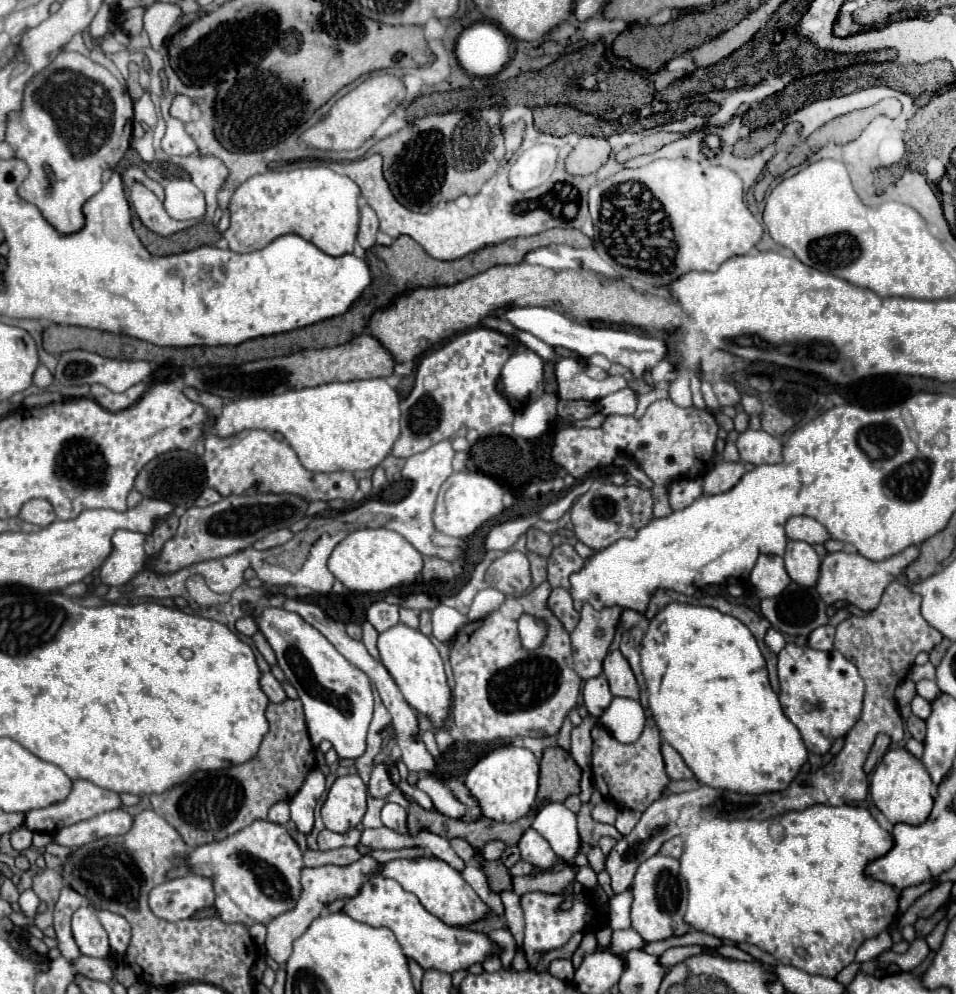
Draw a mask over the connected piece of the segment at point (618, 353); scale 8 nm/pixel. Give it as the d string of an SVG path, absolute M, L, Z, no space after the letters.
M546 307L510 309L510 311L506 311L504 319L510 321L514 327L536 335L538 339L542 339L550 347L566 347L566 349L570 349L570 351L574 351L574 353L578 353L582 357L590 357L590 355L600 353L608 361L626 367L636 379L644 379L644 381L650 379L650 369L654 369L656 363L666 357L666 343L662 339L644 337L644 335L636 335L636 333L630 333L630 331L622 331L622 329L578 325L572 319L560 315L558 311L546 309Z

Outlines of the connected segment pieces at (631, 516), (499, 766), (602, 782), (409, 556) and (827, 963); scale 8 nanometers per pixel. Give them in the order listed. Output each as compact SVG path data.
M594 483L588 493L584 493L570 509L572 525L576 537L592 547L594 551L610 547L622 537L634 537L642 525L648 525L652 517L652 495L640 485L612 485L612 483Z
M508 745L494 749L484 759L480 759L466 775L466 787L472 795L480 801L480 807L488 819L494 821L518 821L520 817L528 815L536 801L538 793L538 775L540 775L540 761L534 757L530 749Z
M650 717L646 721L646 727L636 743L624 745L616 741L602 725L596 725L592 729L594 735L594 753L592 753L592 771L594 771L594 785L616 807L622 809L634 809L634 811L646 811L654 801L662 797L666 791L670 779L664 769L664 759L660 753L660 731Z
M358 529L336 545L328 559L328 569L348 589L360 593L384 593L400 585L414 583L422 573L424 555L400 533L390 529Z
M814 805L814 807L804 809L804 811L784 813L782 817L776 817L771 826L770 823L772 823L772 819L766 819L766 821L750 821L750 819L722 821L722 819L714 819L714 821L702 821L698 827L694 827L686 833L684 853L680 857L680 879L684 881L688 891L688 907L686 915L684 915L684 921L694 931L702 931L702 933L714 935L718 939L730 939L734 943L756 945L762 951L774 955L776 961L782 963L782 965L790 965L790 967L802 969L802 971L812 973L812 975L836 977L844 967L848 967L854 961L858 947L866 939L874 939L882 931L892 931L896 927L900 891L894 889L892 885L886 885L878 879L872 879L866 873L866 867L870 865L870 861L876 861L878 857L884 857L894 847L894 837L892 837L892 833L888 833L886 829L882 829L878 825L878 821L868 813L868 809L856 807L856 805L840 805L840 807Z

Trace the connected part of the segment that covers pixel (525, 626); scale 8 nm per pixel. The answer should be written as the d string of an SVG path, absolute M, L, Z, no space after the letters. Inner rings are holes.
M522 615L518 619L518 629L524 649L536 649L542 643L542 637L546 637L546 627L542 625L542 621L530 615Z

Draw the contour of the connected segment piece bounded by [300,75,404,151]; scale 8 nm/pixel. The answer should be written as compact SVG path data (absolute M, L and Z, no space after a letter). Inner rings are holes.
M376 75L368 77L364 83L360 83L356 89L346 93L342 99L338 99L332 109L326 113L324 119L320 119L314 127L306 129L300 135L300 143L322 149L322 151L344 151L344 149L358 149L366 139L372 137L372 133L382 125L382 121L404 101L404 85L398 77L392 75Z

